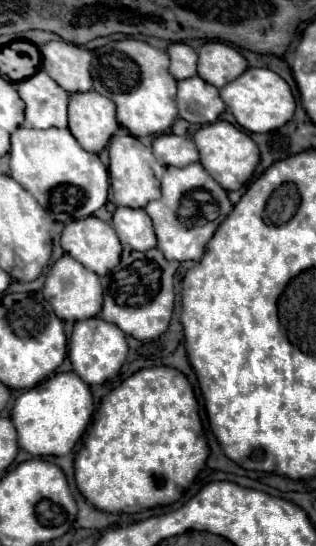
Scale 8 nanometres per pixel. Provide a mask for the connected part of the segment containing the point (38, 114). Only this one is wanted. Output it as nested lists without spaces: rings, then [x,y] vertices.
[[[38,70],[38,74],[26,78],[26,82],[18,82],[16,90],[26,104],[26,110],[24,110],[26,128],[68,128],[68,120],[66,120],[68,92],[62,90],[44,70]]]

